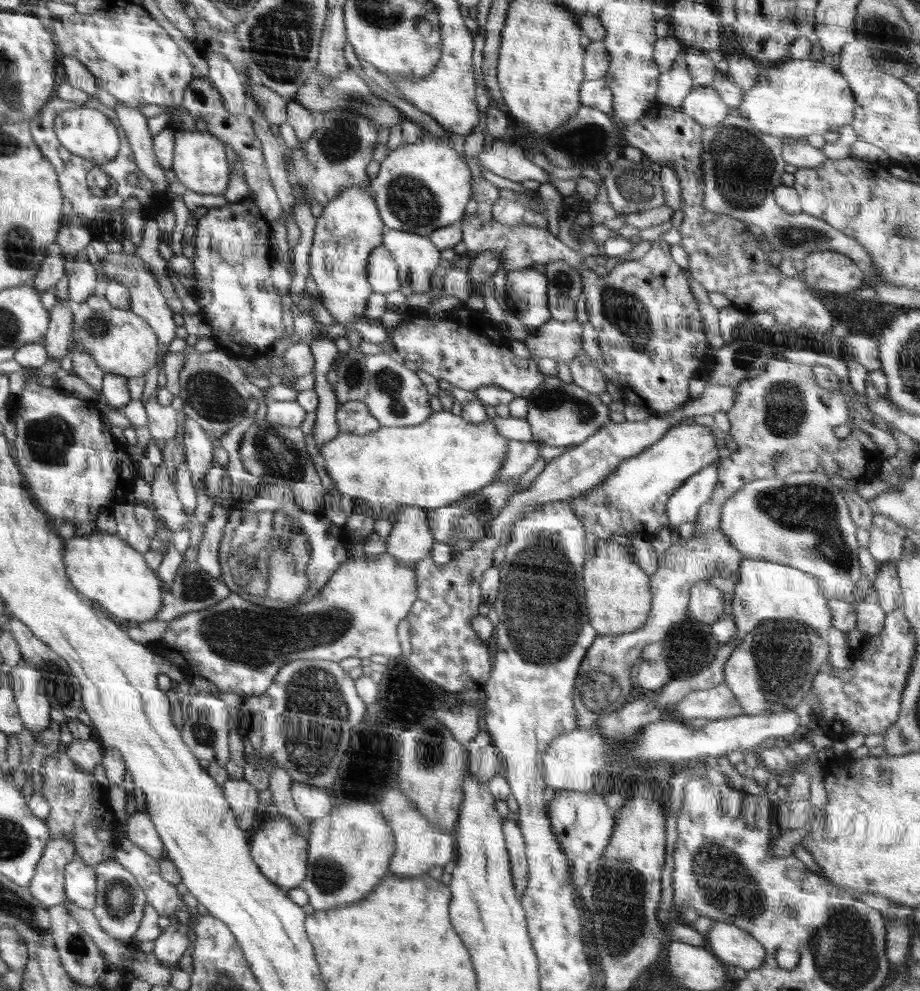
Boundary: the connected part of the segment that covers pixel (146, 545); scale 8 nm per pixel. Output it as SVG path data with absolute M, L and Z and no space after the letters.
M124 502L114 508L113 514L116 520L116 533L130 548L144 555L150 549L150 540L146 532L138 525L134 514L134 502Z

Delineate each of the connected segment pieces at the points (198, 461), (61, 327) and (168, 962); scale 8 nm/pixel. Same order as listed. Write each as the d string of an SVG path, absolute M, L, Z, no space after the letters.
M186 417L184 428L185 465L191 472L192 486L197 492L203 490L205 495L211 499L213 504L222 503L222 498L208 495L206 491L205 476L208 469L214 465L212 438L204 432L200 423L193 422Z
M57 299L51 310L50 328L47 330L47 337L43 342L47 358L53 358L59 362L70 352L73 319L70 305L68 305L69 301L68 299L67 302L60 303Z
M170 924L162 934L153 941L154 956L162 966L168 967L171 973L179 969L180 957L188 950L189 924Z

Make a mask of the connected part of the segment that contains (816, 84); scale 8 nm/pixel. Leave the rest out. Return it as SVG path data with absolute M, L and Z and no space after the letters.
M792 60L778 62L771 69L759 68L758 80L750 90L744 91L741 103L733 109L734 114L745 118L756 130L764 134L788 140L800 140L803 136L811 134L822 135L828 131L850 124L855 113L855 96L844 75L830 66L824 66L821 60Z

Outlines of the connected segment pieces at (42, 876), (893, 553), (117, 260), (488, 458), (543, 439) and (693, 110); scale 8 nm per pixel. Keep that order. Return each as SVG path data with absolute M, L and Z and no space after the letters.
M71 836L50 838L43 850L35 876L31 878L29 890L36 900L50 908L63 902L67 896L64 888L64 867L68 861L78 857Z
M876 525L872 526L869 534L868 552L877 564L895 563L901 559L904 533L898 530L898 533L890 534L884 532Z
M125 251L109 253L106 260L96 263L100 272L106 274L109 280L122 283L131 290L133 296L131 307L134 314L145 318L151 329L156 333L159 344L169 344L176 338L176 323L173 319L173 310L168 306L166 299L160 292L159 281L151 273L148 264L136 254L127 254Z
M442 409L432 411L422 424L416 426L380 426L378 430L360 436L339 432L336 438L320 448L320 454L337 493L345 496L346 500L350 499L355 506L364 504L374 520L384 519L394 523L406 506L418 506L424 510L444 507L493 483L505 461L508 443L509 439L497 431L490 419L471 423L452 411Z
M545 376L540 386L526 400L528 412L525 419L529 422L533 440L541 445L575 447L610 422L611 410L597 394L590 394L574 383L564 382L558 377Z
M711 86L694 87L685 96L681 110L703 127L720 124L731 112L729 106Z

